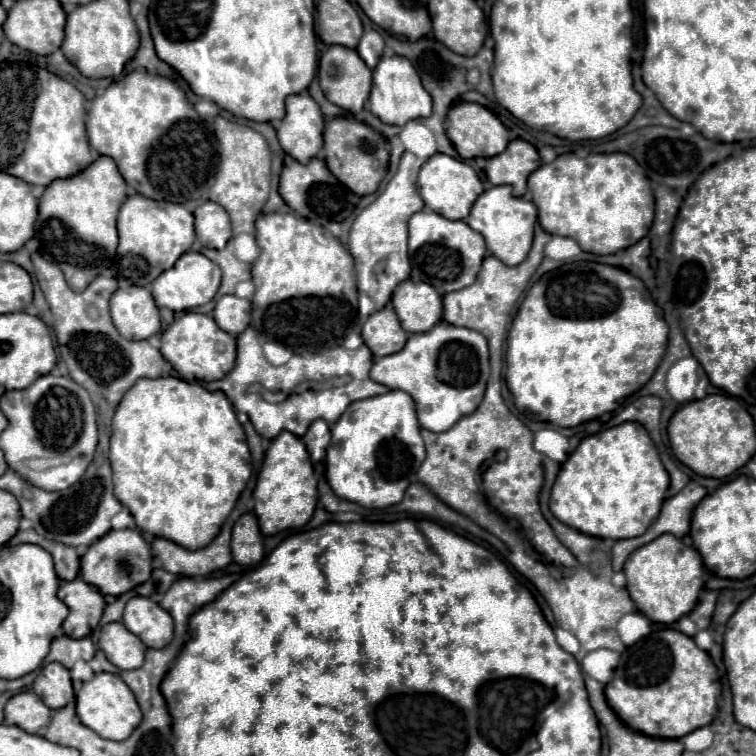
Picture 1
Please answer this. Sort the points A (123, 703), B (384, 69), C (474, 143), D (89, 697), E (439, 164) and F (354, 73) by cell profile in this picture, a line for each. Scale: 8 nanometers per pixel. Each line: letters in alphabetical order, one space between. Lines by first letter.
A D
B
C
E
F

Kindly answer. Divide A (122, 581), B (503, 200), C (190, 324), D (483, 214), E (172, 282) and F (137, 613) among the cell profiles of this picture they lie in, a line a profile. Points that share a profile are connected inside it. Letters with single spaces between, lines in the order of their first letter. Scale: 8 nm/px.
A
B D
C
E
F

